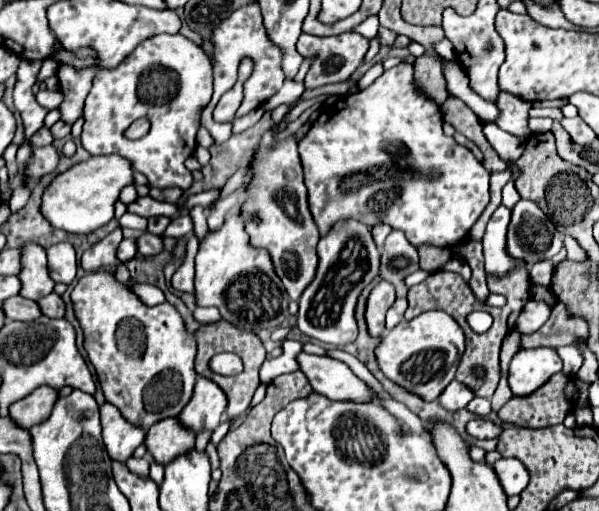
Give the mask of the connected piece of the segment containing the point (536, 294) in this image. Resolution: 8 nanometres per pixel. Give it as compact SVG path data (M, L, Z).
M529 280L529 290L531 290L531 298L533 298L533 300L543 300L543 302L547 302L551 308L555 306L557 298L551 294L551 288L545 288L545 286L539 286L539 284L533 284L533 282Z

